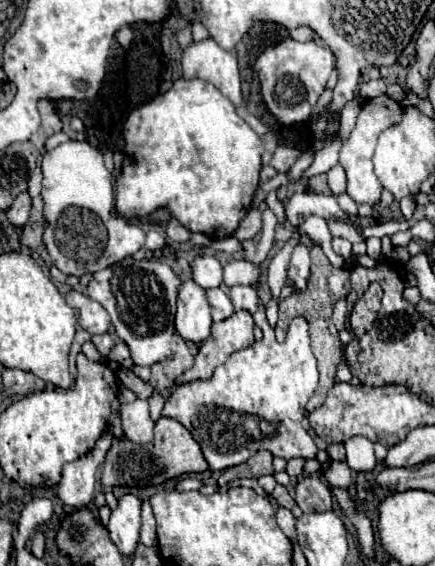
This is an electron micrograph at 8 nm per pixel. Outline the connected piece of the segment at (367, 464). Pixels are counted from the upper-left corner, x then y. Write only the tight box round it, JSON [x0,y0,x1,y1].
[345,436,377,472]

